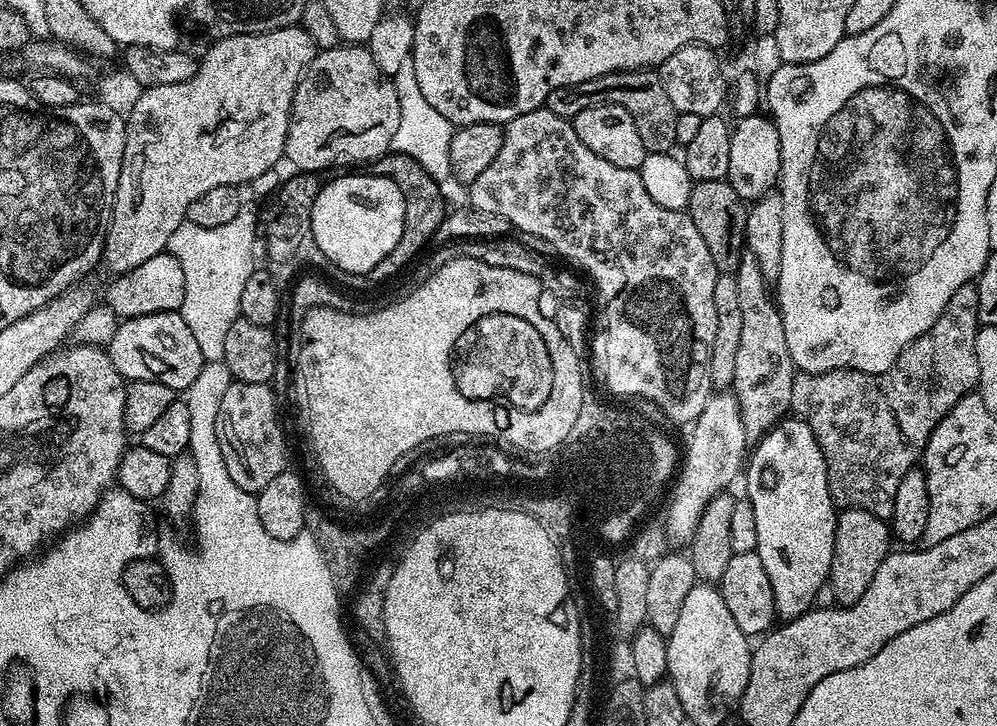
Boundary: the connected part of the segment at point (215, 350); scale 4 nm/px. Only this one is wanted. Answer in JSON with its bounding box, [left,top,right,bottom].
[167,206,258,361]

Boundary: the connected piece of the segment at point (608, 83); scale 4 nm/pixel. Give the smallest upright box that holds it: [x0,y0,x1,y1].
[546,70,678,154]

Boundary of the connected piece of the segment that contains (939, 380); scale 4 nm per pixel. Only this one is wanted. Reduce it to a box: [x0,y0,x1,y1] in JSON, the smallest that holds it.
[790,283,981,518]

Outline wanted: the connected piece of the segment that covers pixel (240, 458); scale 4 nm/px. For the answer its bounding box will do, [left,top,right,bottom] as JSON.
[217,380,289,494]

